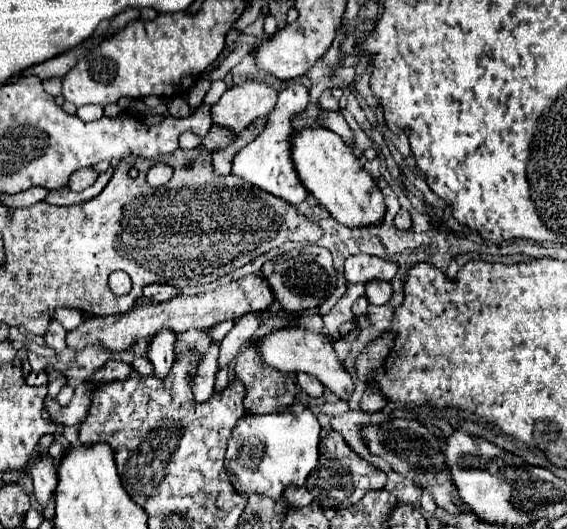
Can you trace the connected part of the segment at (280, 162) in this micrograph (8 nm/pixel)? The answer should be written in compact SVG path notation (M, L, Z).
M291 83L279 93L279 101L275 109L267 115L265 129L249 143L245 149L241 149L233 159L233 175L243 177L247 183L261 187L267 193L273 193L281 199L285 199L291 205L299 205L309 197L309 191L297 177L297 171L291 161L291 139L295 135L295 127L291 123L291 115L297 111L303 111L309 103L309 89L301 83Z

